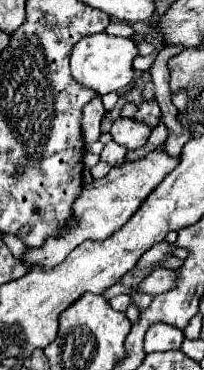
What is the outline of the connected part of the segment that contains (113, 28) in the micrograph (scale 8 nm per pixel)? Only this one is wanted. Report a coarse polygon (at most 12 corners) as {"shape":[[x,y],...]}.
{"shape":[[112,21],[106,27],[108,35],[132,37],[134,29],[124,21]]}

